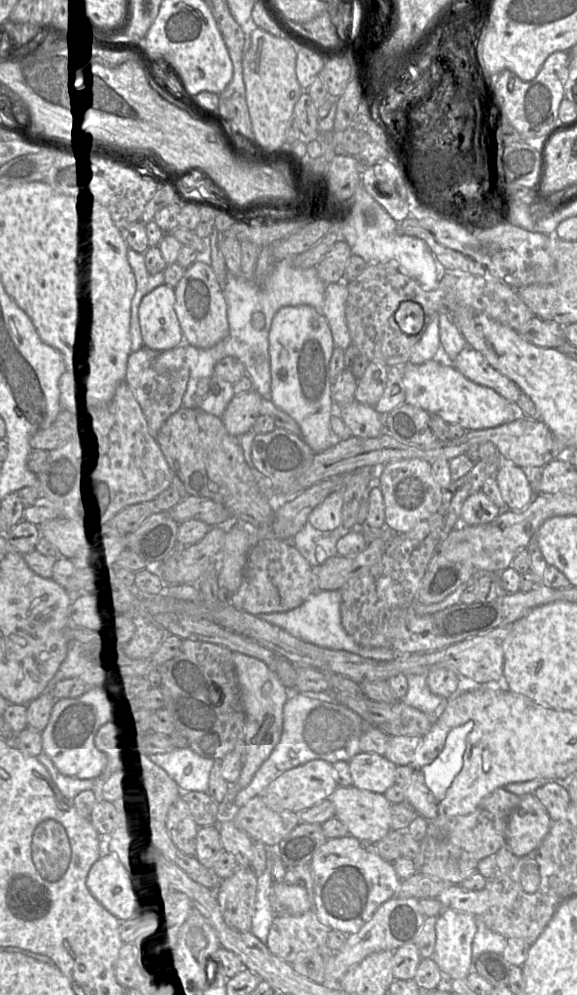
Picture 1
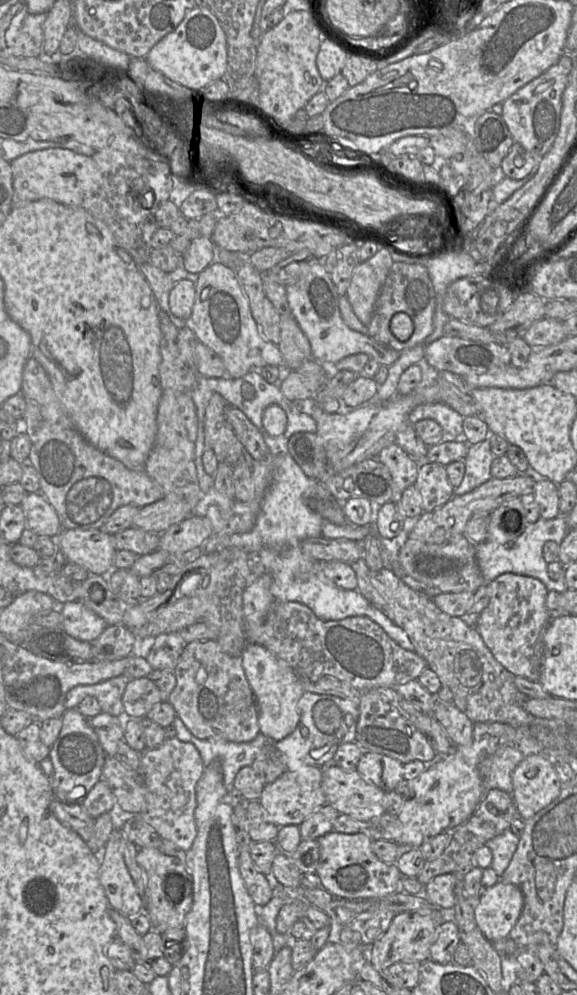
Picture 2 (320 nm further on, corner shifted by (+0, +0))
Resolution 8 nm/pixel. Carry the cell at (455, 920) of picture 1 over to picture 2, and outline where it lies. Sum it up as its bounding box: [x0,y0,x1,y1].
[475,881,524,942]

